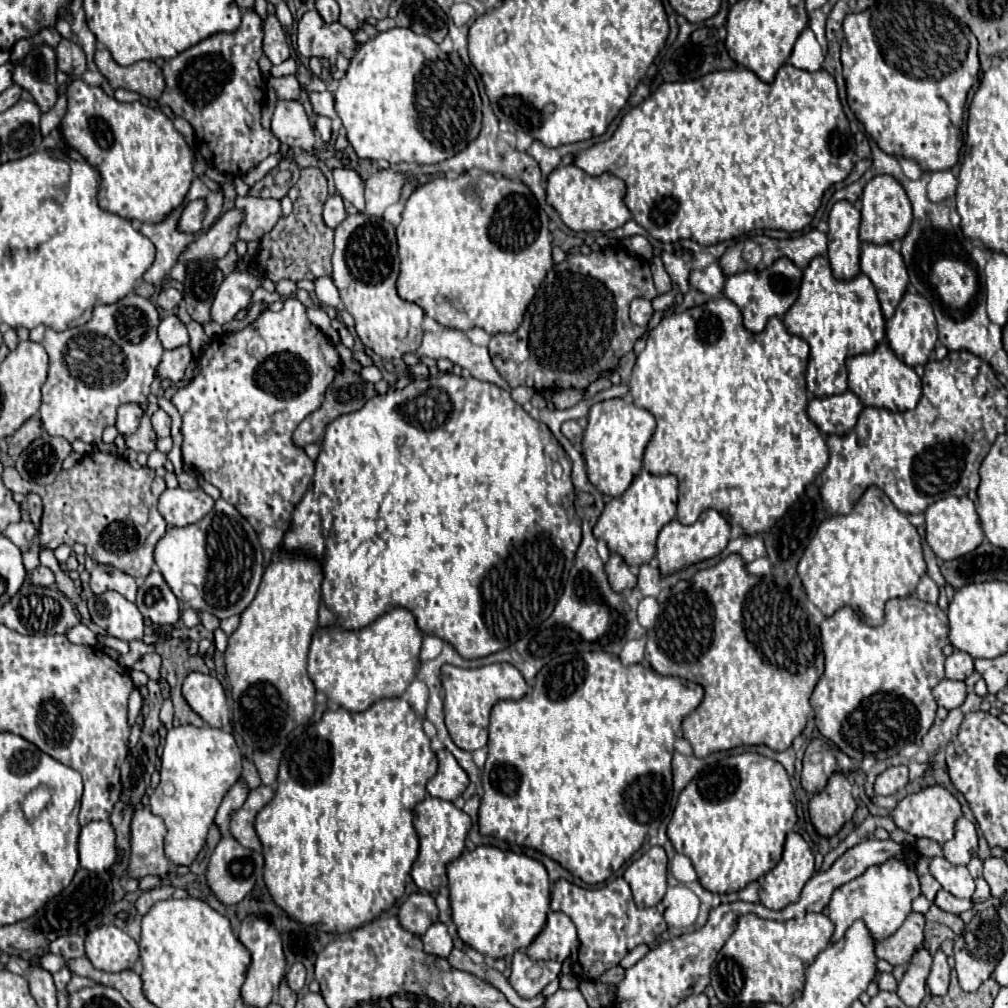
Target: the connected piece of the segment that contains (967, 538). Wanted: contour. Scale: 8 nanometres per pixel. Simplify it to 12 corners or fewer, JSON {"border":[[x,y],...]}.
{"border":[[966,496],[926,510],[926,540],[942,560],[976,550],[980,516]]}

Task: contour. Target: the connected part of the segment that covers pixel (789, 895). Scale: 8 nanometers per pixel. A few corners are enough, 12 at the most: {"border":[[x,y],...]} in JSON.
{"border":[[798,832],[762,876],[760,902],[782,910],[814,876],[814,854]]}

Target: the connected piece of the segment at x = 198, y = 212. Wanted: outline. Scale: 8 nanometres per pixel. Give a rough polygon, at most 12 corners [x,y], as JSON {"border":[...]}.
{"border":[[204,200],[188,202],[180,214],[178,230],[198,234],[206,214]]}

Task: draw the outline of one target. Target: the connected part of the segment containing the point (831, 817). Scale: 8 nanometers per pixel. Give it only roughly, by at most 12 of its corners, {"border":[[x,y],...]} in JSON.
{"border":[[834,772],[810,798],[818,834],[836,834],[852,818],[852,784]]}

